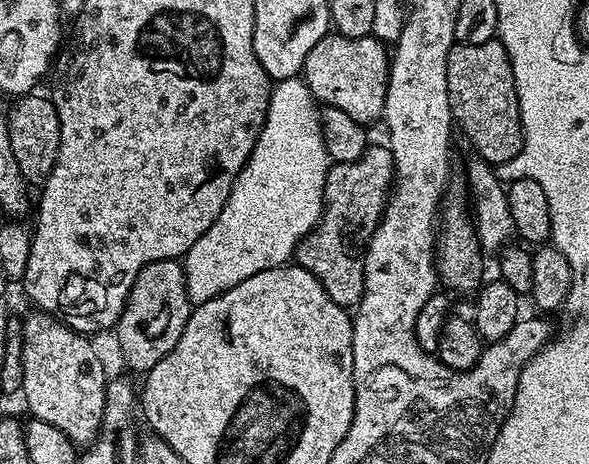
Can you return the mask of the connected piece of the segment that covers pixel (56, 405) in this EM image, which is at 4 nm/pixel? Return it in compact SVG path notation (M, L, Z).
M31 311L23 322L23 387L21 397L27 400L31 408L30 416L36 421L53 423L57 431L65 434L76 446L87 447L95 440L99 432L99 424L105 411L105 387L109 373L103 370L103 361L99 353L90 345L88 338L82 333L75 333L58 316Z

